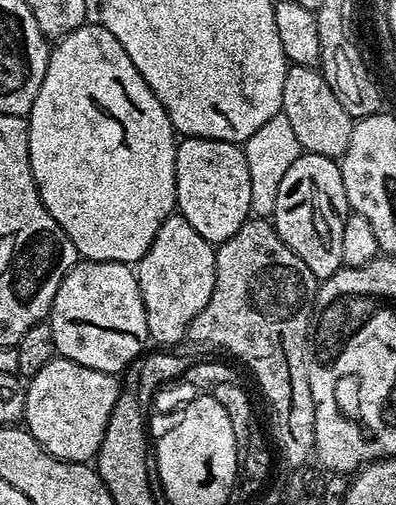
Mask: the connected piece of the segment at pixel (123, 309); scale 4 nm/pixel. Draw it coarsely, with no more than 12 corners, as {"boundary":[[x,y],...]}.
{"boundary":[[75,261],[48,320],[57,356],[118,375],[150,341],[125,261]]}

